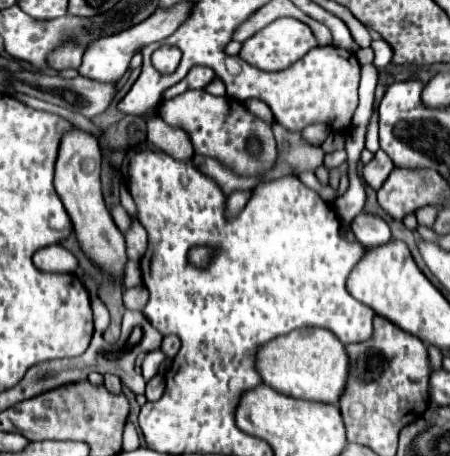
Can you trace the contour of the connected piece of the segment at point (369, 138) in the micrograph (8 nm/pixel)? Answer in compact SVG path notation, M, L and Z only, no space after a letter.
M376 109L372 111L368 131L366 131L366 149L368 151L378 151L380 149L380 145L378 145L378 111Z

